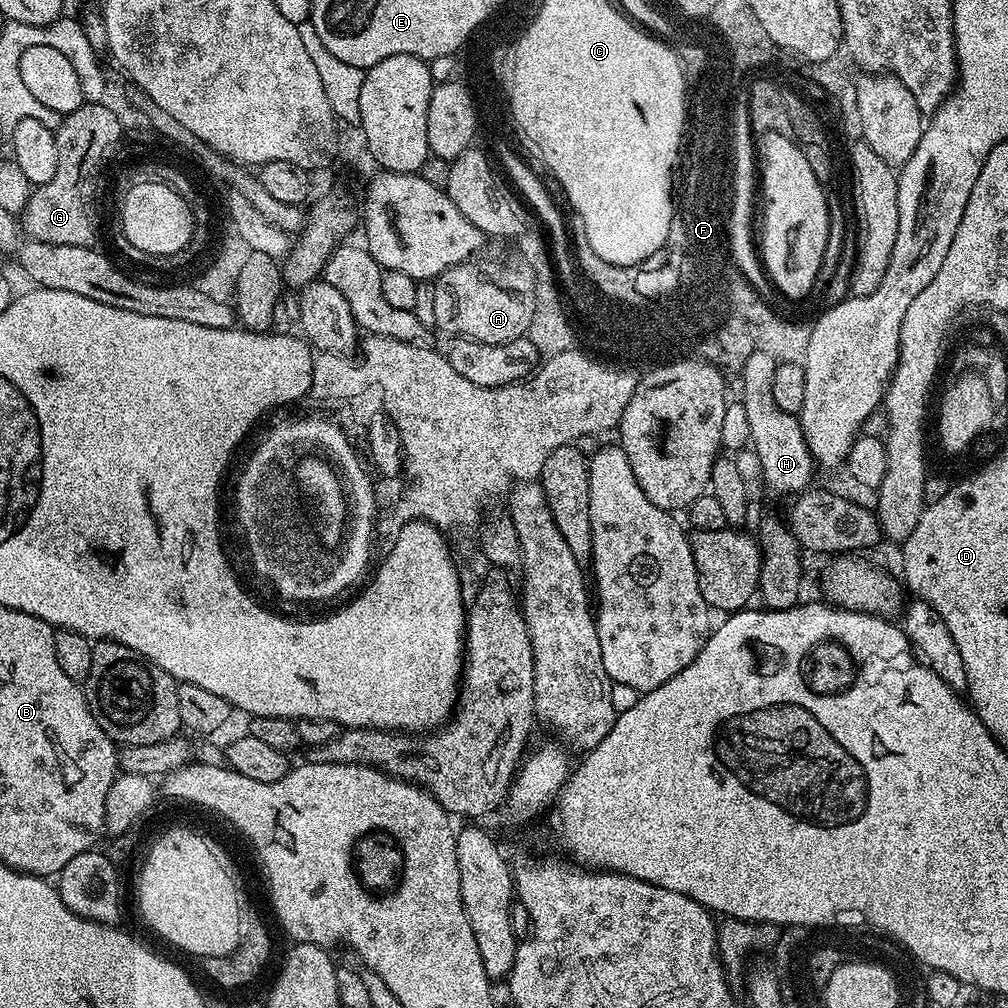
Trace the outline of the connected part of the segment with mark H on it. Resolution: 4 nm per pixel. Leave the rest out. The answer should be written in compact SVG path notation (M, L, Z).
M769 351L755 352L746 360L740 371L742 396L740 403L746 406L749 419L752 450L755 450L760 470L767 486L778 494L789 496L805 491L811 485L816 463L809 452L799 417L782 410L774 401L774 370L777 361Z

